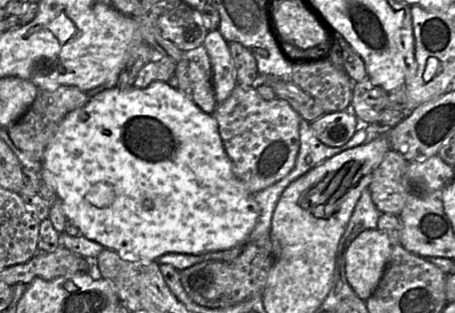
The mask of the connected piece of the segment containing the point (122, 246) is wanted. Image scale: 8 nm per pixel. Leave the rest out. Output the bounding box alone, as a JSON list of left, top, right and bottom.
[39,82,260,262]

